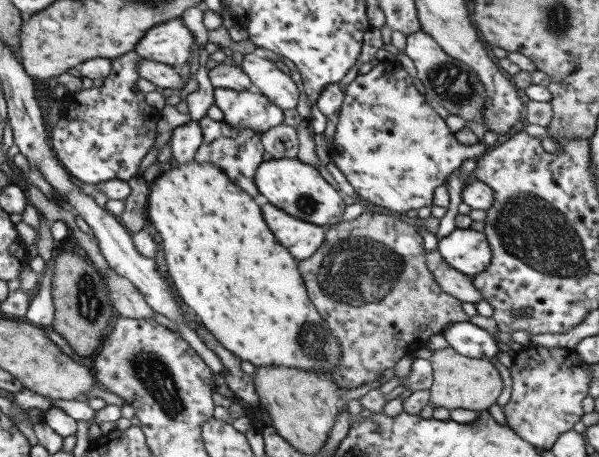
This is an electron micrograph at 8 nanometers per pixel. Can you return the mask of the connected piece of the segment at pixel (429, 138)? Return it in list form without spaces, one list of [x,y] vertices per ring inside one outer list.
[[[395,61],[379,62],[367,74],[357,75],[345,88],[339,116],[335,118],[330,162],[340,170],[354,192],[371,205],[398,213],[417,211],[423,206],[431,207],[434,188],[441,186],[463,160],[476,160],[488,147],[480,142],[471,146],[460,144],[447,129],[444,119],[425,103],[425,96],[416,81]]]

